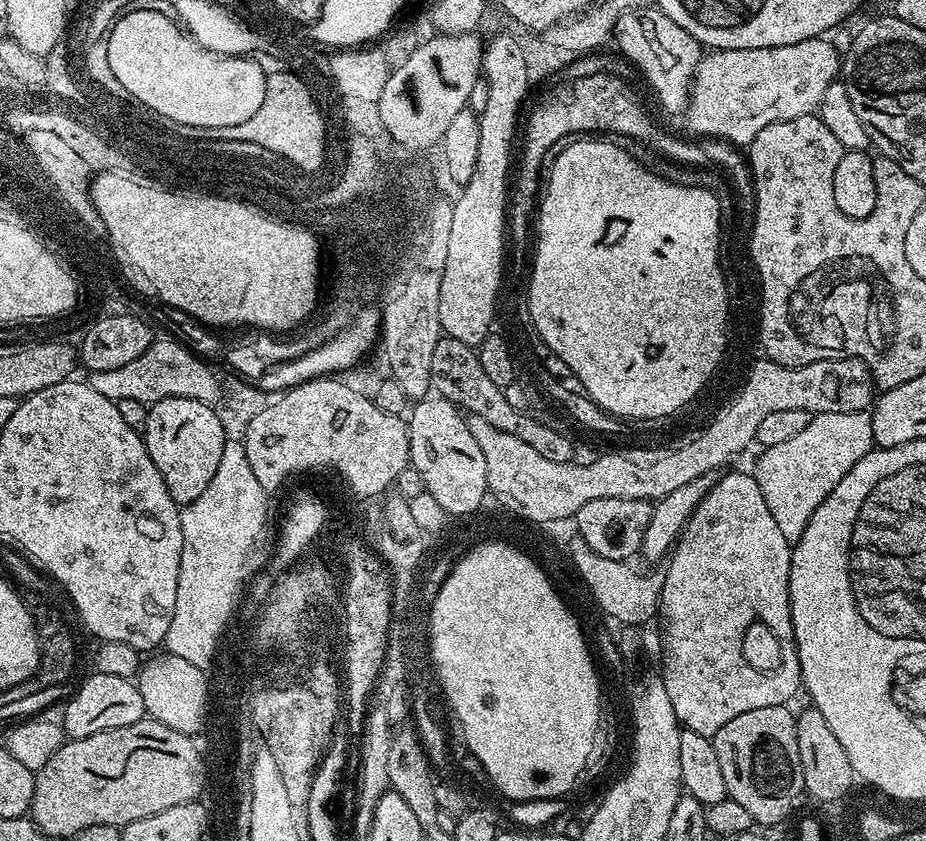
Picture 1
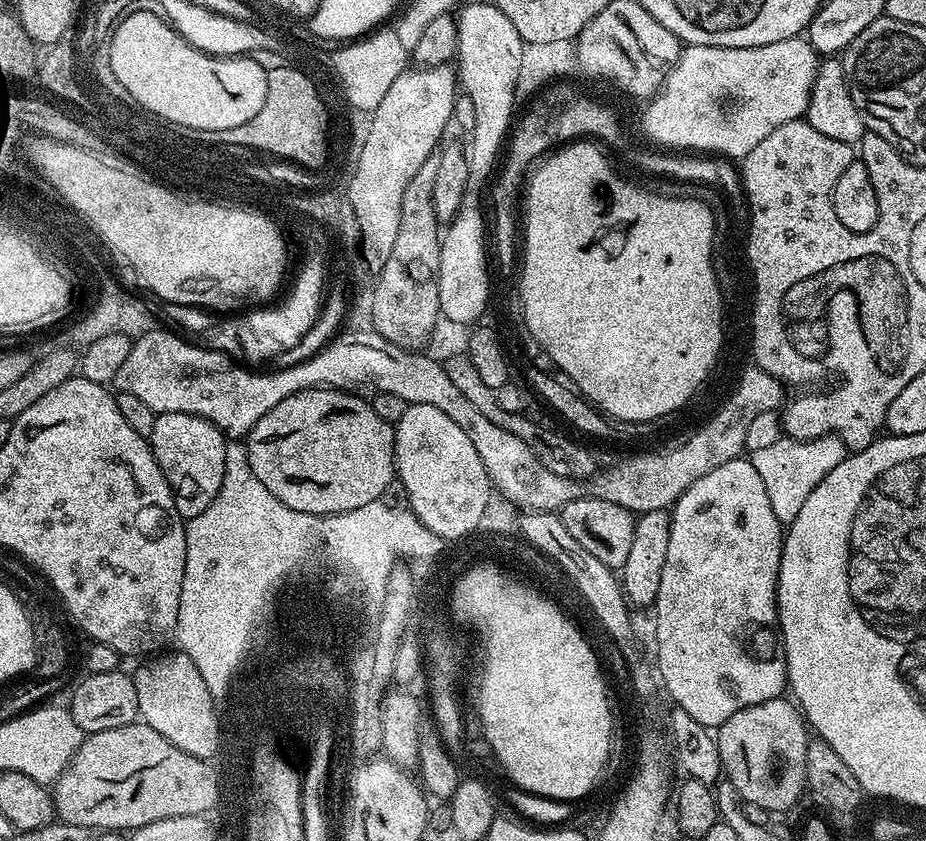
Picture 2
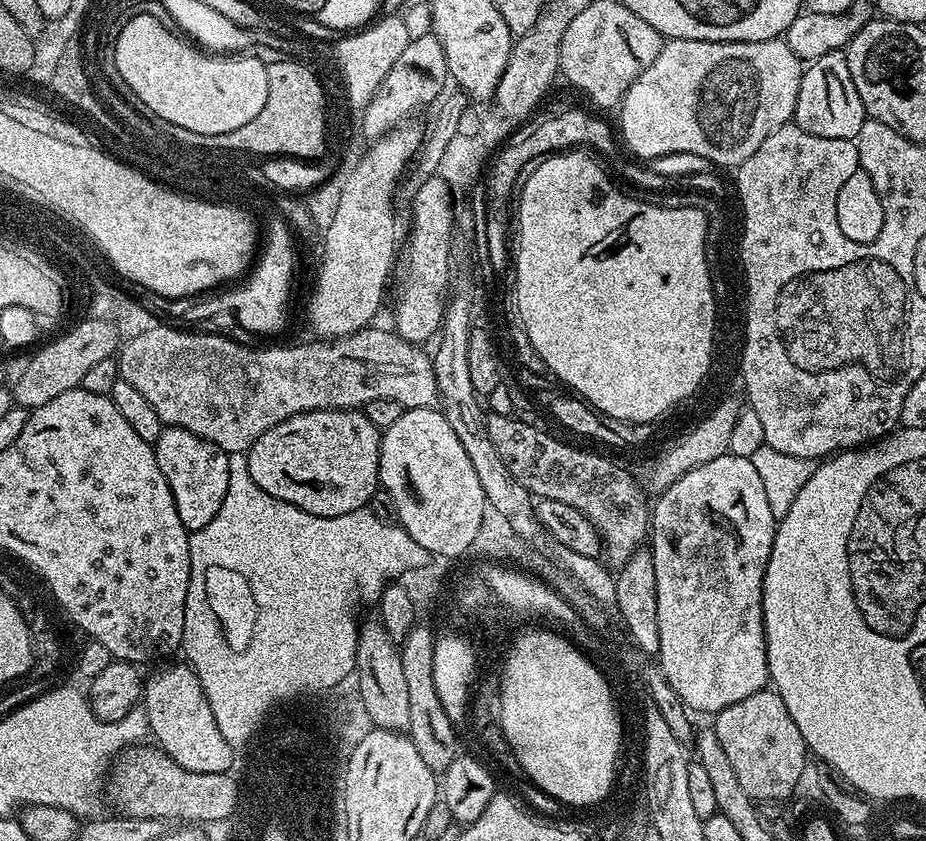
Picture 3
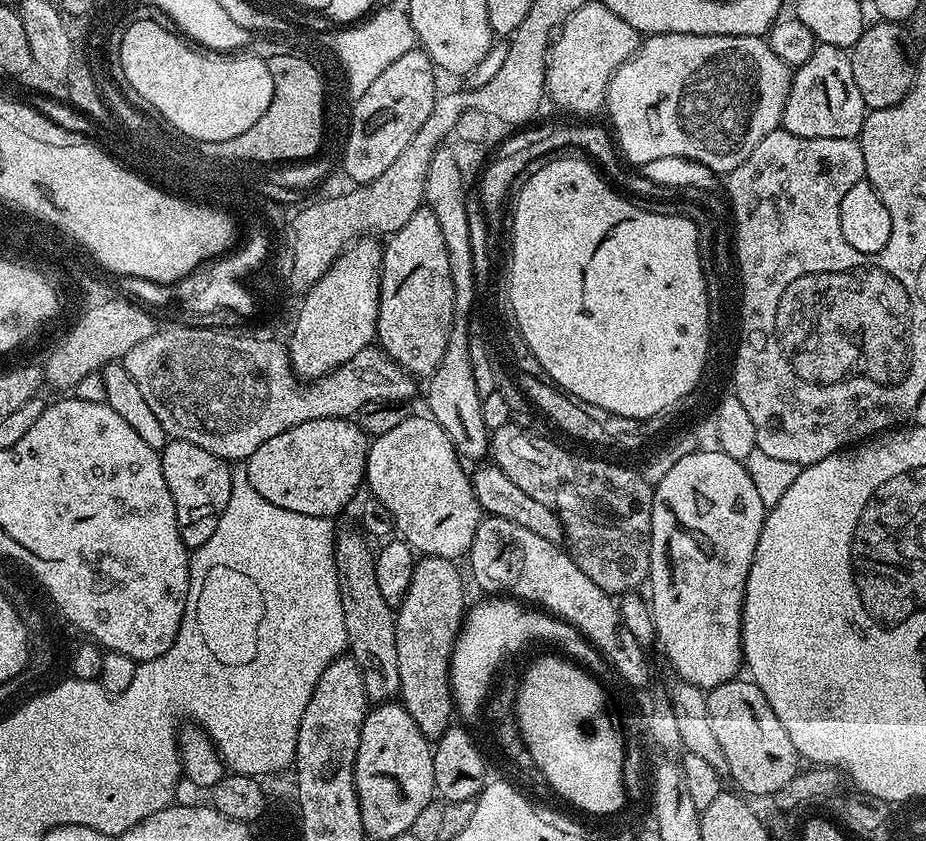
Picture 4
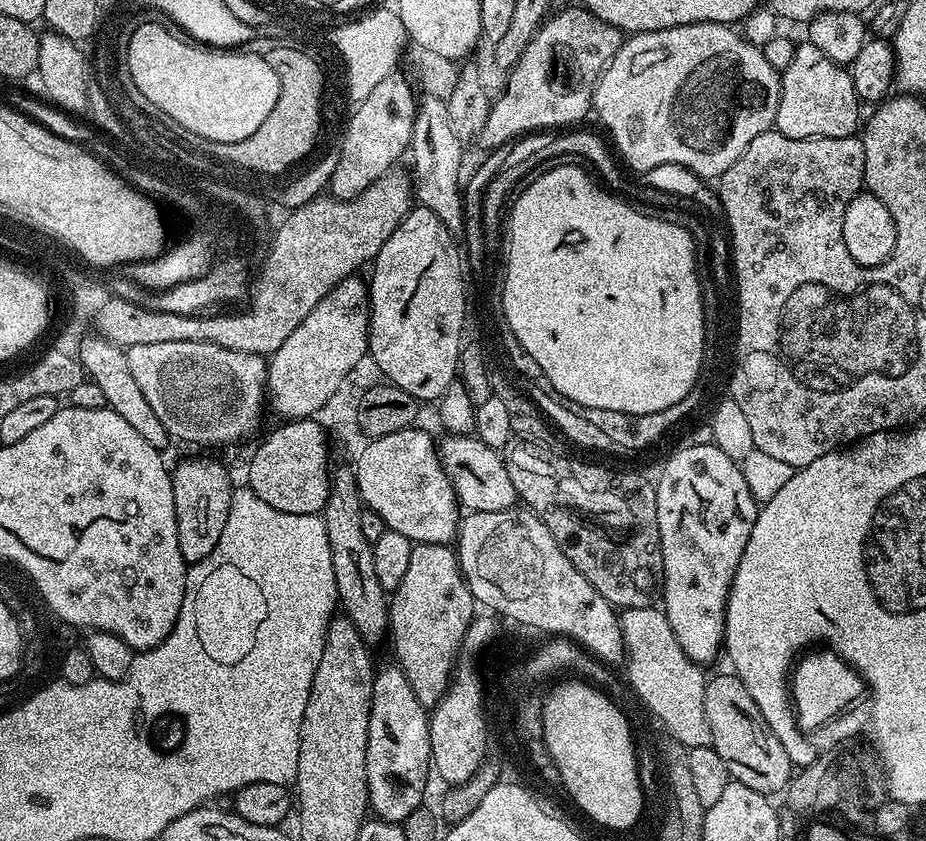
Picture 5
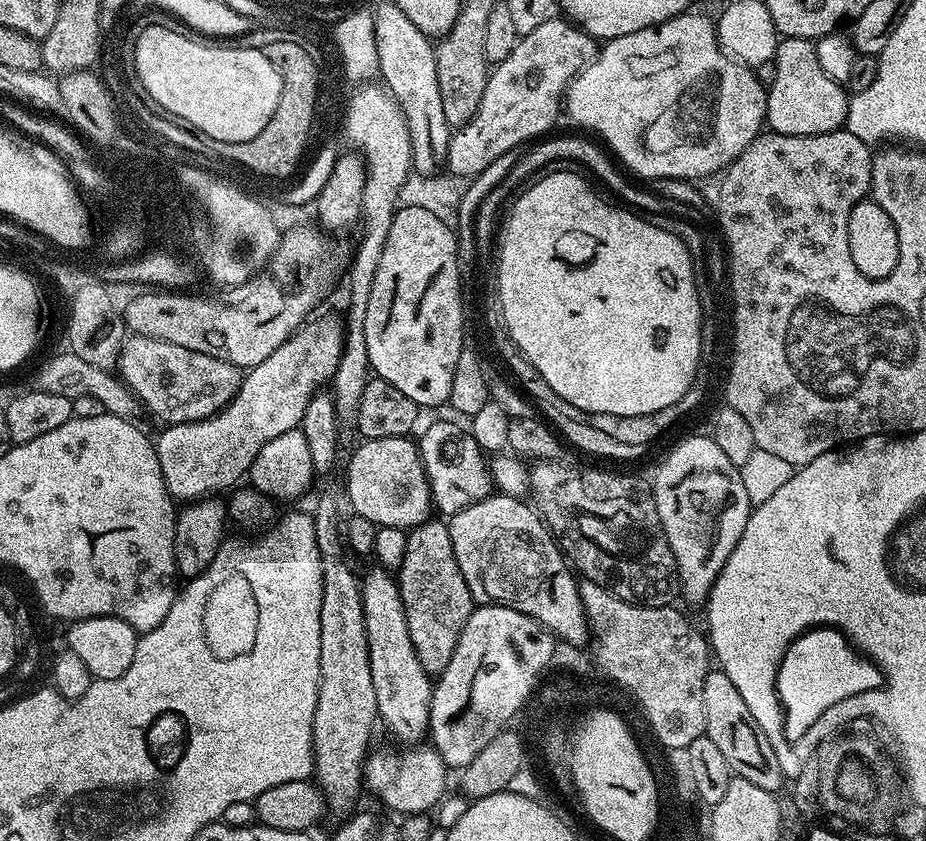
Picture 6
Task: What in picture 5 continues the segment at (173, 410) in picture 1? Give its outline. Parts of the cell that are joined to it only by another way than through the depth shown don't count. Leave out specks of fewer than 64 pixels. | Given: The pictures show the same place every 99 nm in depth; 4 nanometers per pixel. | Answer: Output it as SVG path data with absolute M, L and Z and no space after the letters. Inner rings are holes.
M184 460L171 469L174 486L174 506L178 522L178 546L182 546L182 558L194 565L218 546L218 537L230 514L230 502L234 483L228 472L214 460Z

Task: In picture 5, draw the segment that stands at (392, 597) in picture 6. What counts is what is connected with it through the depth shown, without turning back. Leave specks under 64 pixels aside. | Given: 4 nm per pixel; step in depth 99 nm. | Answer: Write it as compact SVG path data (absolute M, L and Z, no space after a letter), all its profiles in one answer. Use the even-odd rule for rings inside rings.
M392 666L392 668L384 668L375 673L372 677L372 709L370 710L370 726L368 727L368 745L366 746L366 782L368 783L368 803L370 805L371 811L375 813L377 817L381 820L391 820L393 822L403 822L403 820L413 812L414 809L421 807L425 803L424 800L424 787L428 784L428 772L430 776L430 769L432 768L432 750L430 744L430 730L431 726L429 724L430 712L429 709L424 708L422 702L418 702L417 695L414 694L413 687L410 686L410 683L407 682L406 674L403 673L402 669L398 666Z

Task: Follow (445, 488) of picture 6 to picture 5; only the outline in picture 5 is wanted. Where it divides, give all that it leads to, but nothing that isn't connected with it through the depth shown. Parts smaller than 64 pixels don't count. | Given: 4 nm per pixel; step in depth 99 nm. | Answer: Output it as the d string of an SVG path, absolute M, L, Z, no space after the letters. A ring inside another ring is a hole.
M475 434L443 437L438 444L442 470L453 487L456 500L461 509L468 512L497 512L517 507L518 497L510 474L506 474L504 457L497 449L486 446Z

